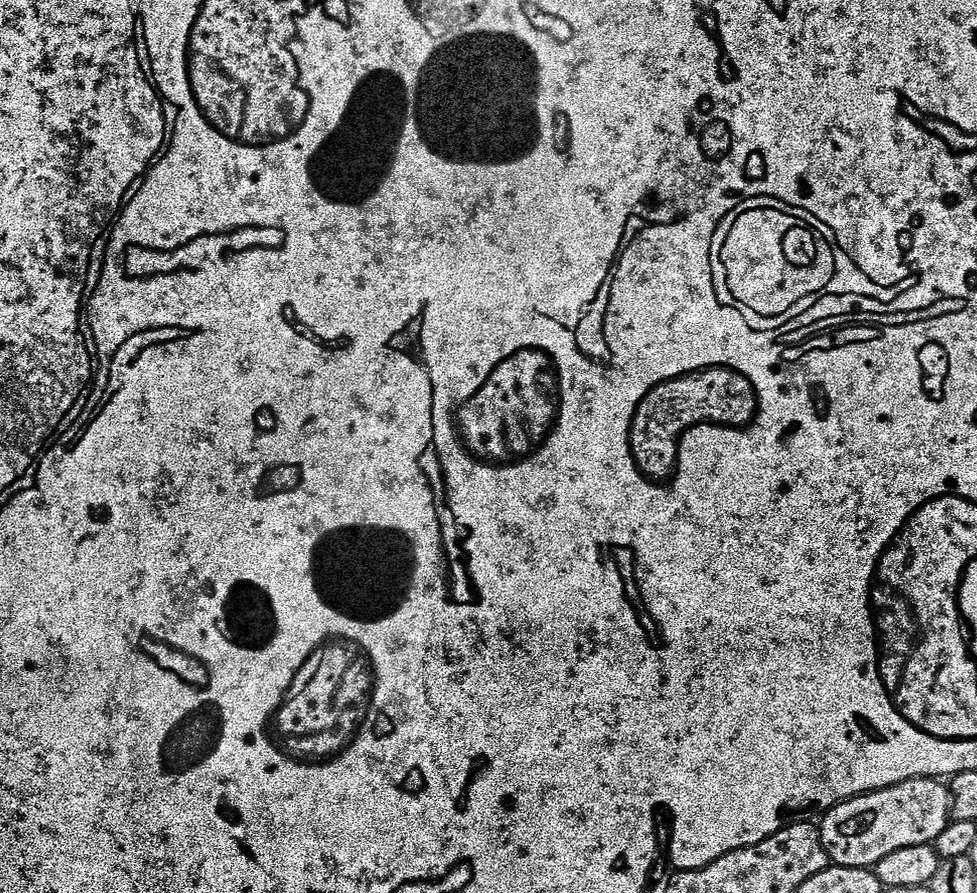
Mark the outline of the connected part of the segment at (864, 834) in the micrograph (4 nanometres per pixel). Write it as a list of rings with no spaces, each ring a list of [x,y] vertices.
[[[936,778],[907,780],[893,788],[879,788],[823,813],[819,821],[822,846],[829,861],[838,868],[875,869],[886,854],[906,850],[906,846],[935,845],[948,829],[952,814],[952,793],[947,783]]]

